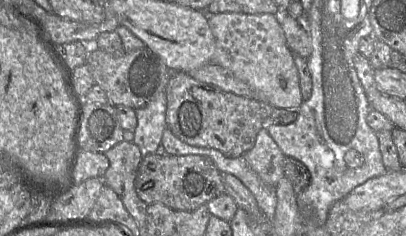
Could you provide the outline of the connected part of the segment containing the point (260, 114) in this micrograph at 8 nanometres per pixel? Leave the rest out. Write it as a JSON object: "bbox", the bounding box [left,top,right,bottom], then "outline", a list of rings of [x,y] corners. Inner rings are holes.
{"bbox":[165,72,273,158],"outline":[[[172,72],[165,89],[166,126],[183,142],[197,147],[212,148],[229,158],[237,158],[248,152],[259,131],[270,122],[273,107],[263,100],[239,96],[216,86],[194,79],[186,72]]]}

